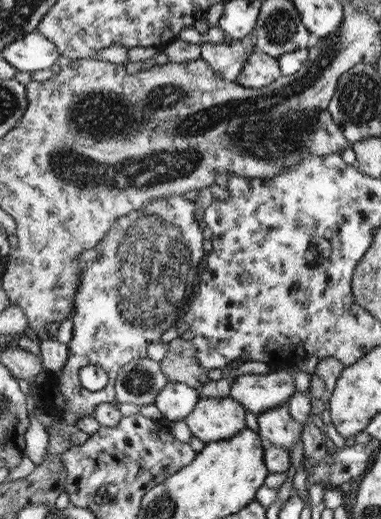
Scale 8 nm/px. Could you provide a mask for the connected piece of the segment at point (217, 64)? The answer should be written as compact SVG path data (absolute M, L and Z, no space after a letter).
M252 38L227 41L221 45L203 44L200 46L200 58L205 59L221 78L235 81L240 75L245 61L257 50Z

